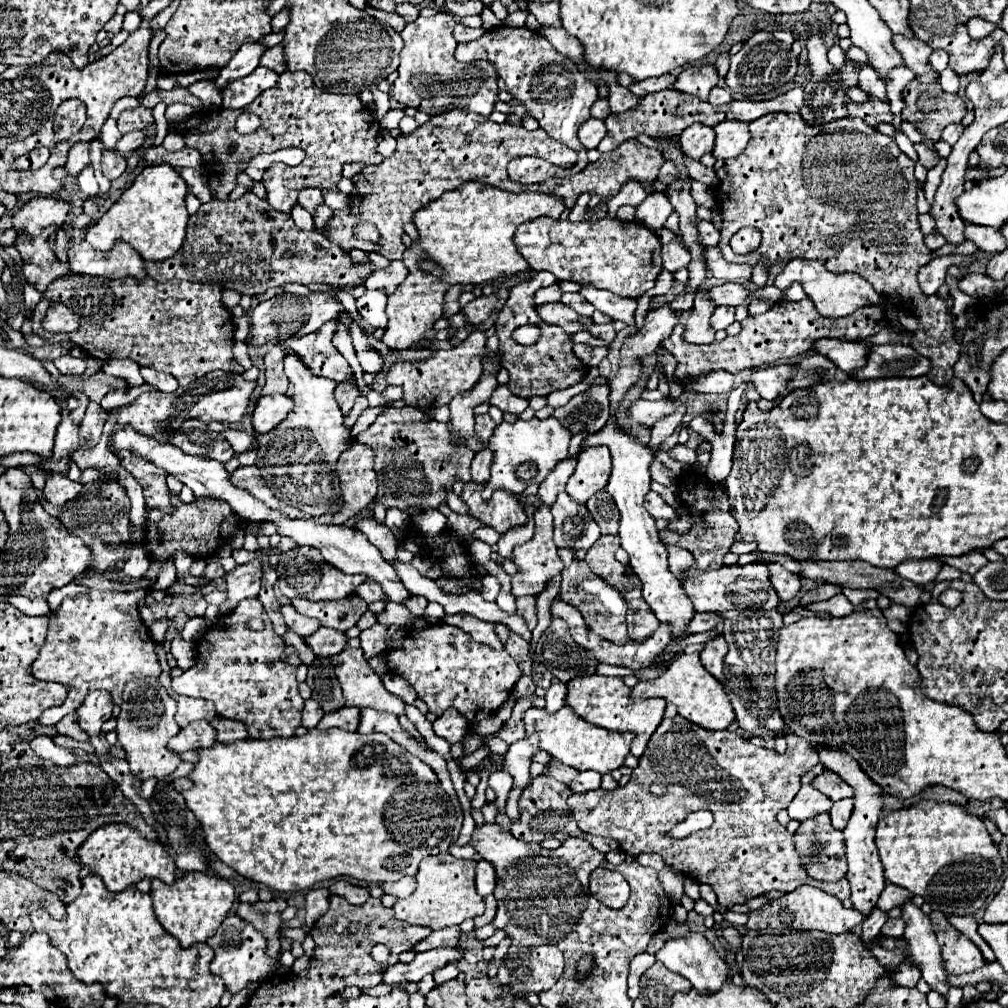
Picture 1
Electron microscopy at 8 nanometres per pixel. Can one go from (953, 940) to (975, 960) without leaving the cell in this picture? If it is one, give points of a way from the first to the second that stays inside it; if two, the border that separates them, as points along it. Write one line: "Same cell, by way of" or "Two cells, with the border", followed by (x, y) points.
Same cell, by way of (956, 946), (978, 956)

